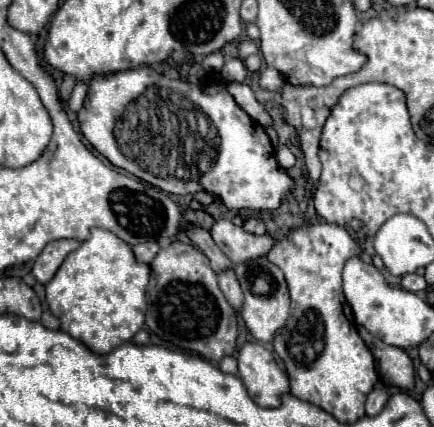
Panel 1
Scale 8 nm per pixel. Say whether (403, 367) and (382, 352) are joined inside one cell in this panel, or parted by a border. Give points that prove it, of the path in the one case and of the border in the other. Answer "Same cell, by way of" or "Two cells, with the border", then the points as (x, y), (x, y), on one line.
Same cell, by way of (394, 357)

